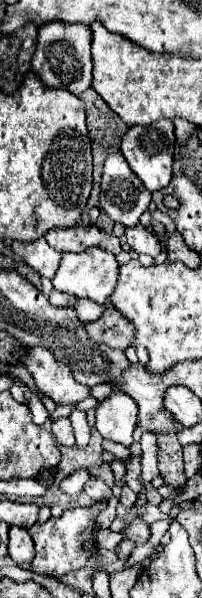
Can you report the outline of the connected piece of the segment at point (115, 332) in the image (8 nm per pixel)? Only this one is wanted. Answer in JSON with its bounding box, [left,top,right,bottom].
[86,303,134,351]

